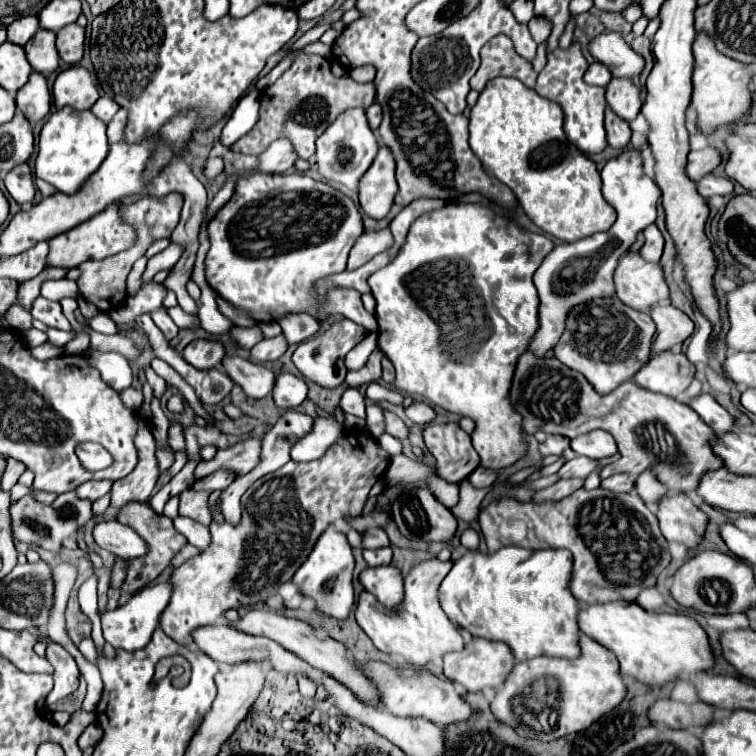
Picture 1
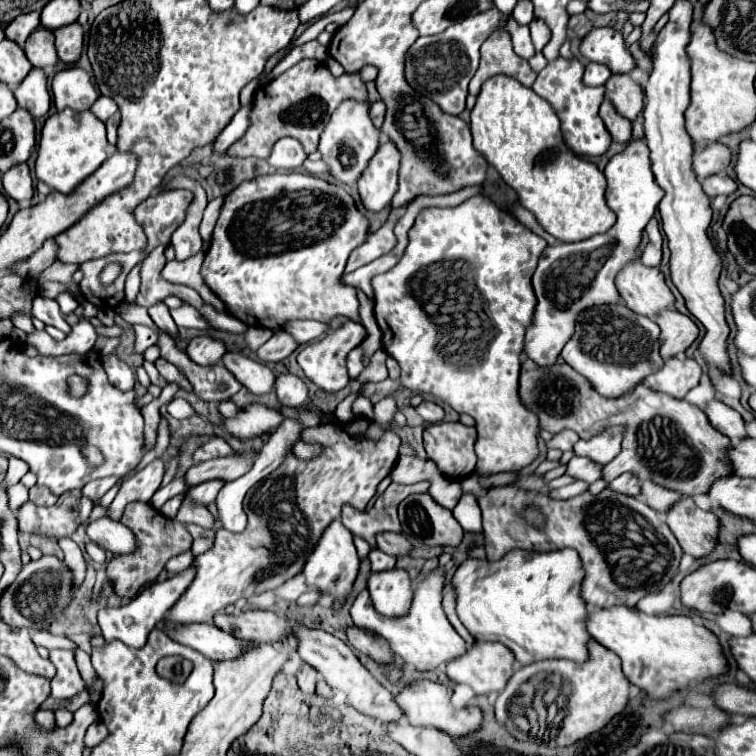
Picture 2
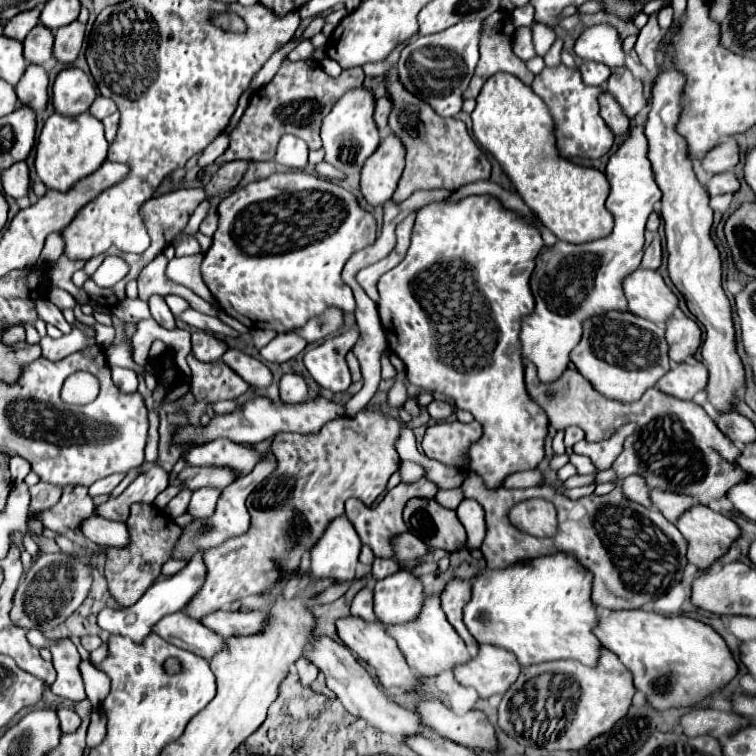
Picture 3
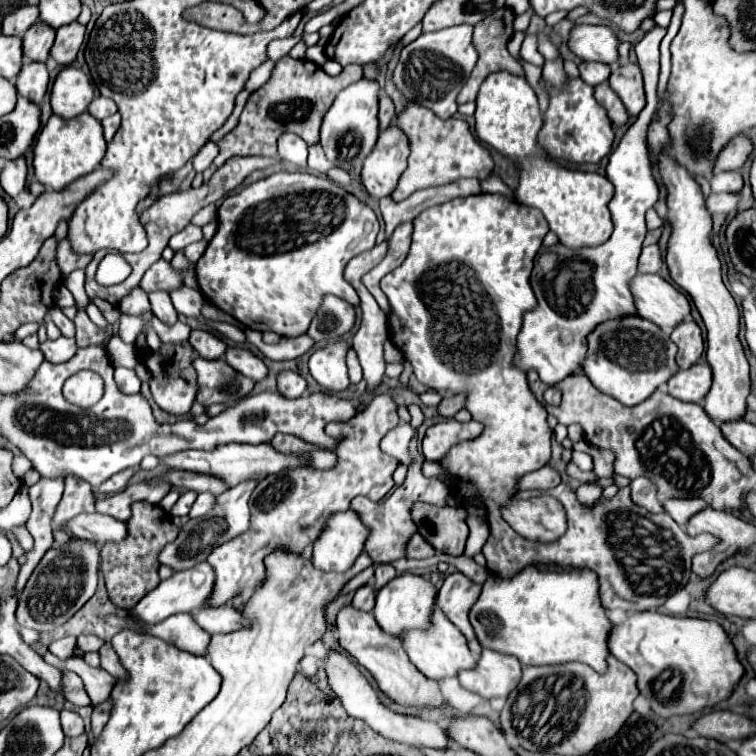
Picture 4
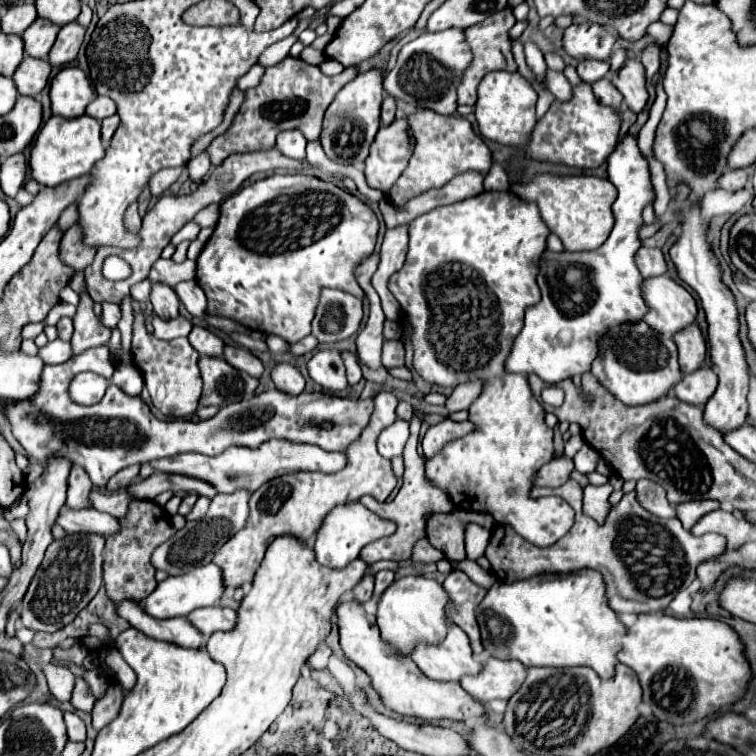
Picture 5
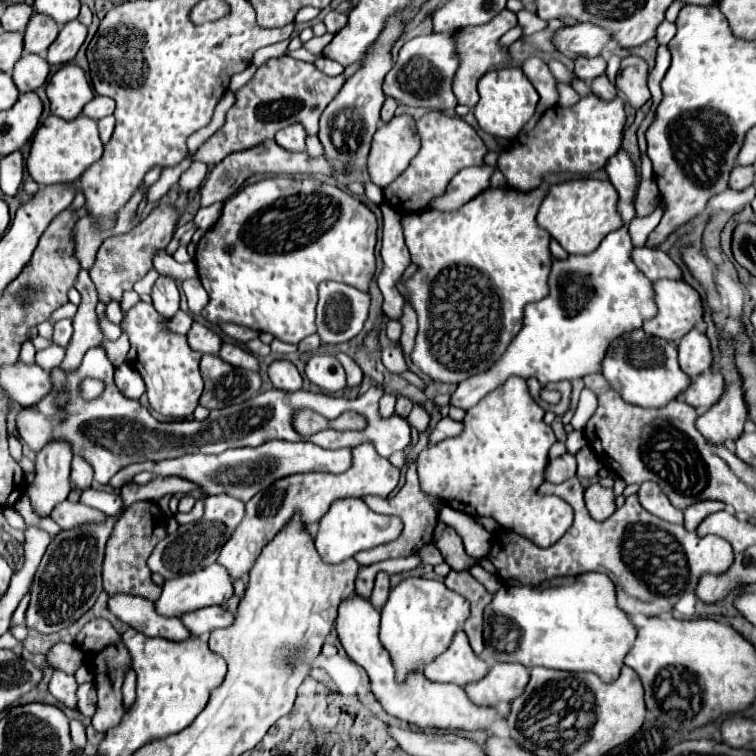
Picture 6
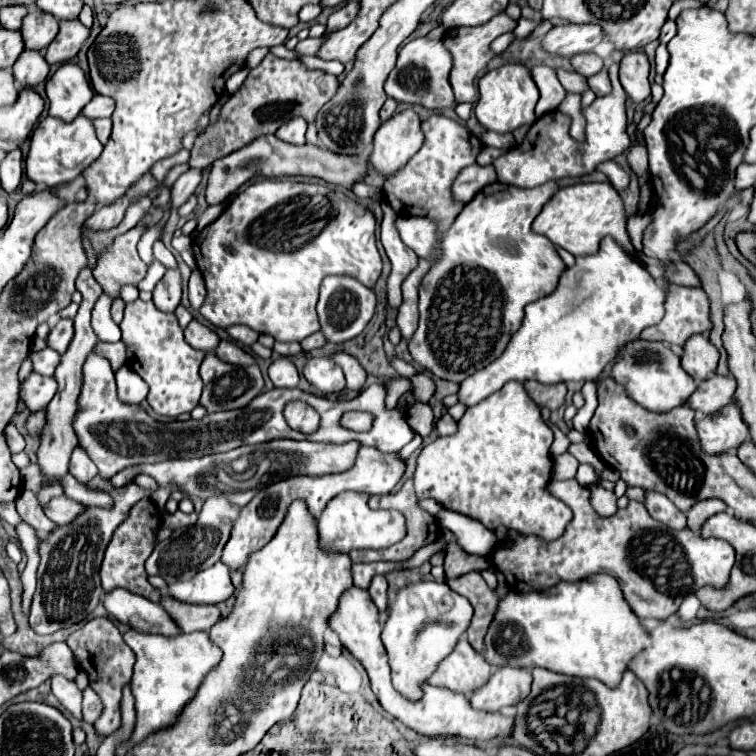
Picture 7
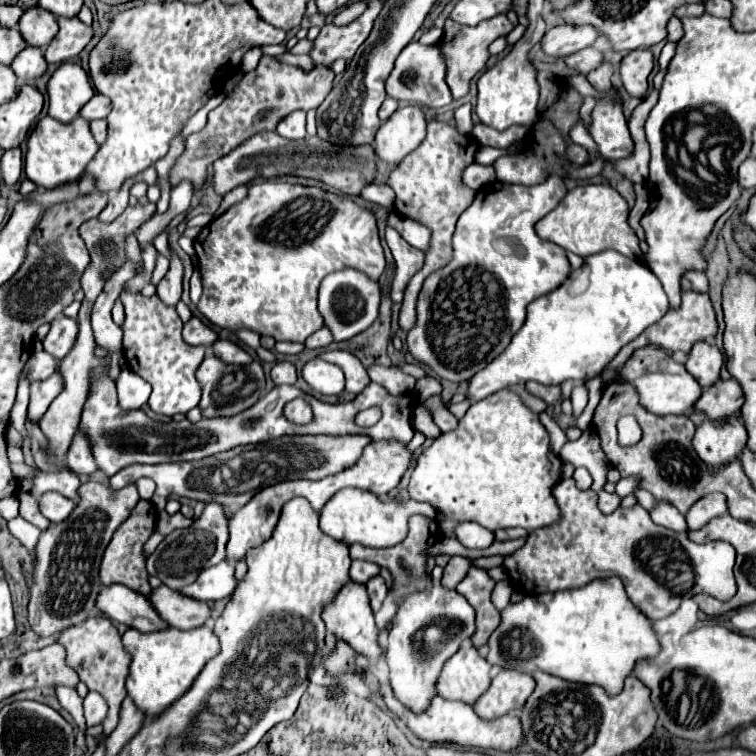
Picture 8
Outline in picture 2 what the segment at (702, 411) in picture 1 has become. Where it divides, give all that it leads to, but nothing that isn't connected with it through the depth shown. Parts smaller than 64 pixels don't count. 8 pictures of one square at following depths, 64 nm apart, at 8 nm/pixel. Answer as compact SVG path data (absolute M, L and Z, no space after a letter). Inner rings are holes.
M710 400L702 410L706 412L710 424L718 432L728 436L732 442L738 442L738 440L742 440L746 436L742 416L736 410L732 410L726 404L722 404L720 400Z

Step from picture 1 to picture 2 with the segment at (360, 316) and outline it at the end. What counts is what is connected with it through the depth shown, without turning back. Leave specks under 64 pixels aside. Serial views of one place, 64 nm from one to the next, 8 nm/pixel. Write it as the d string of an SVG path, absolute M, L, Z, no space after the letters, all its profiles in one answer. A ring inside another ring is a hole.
M268 174L268 176L256 176L252 180L244 180L240 186L236 186L226 198L224 198L224 206L220 210L220 218L214 226L214 232L212 232L212 242L210 242L210 248L206 252L206 258L202 262L202 278L204 282L210 286L210 290L226 304L226 310L246 322L246 324L252 324L252 326L262 326L262 328L280 328L284 322L290 322L290 320L296 320L296 318L314 318L318 322L330 322L334 316L342 314L354 322L360 322L360 302L358 302L358 296L356 296L356 290L350 288L350 286L344 286L340 284L340 276L344 274L344 266L346 266L346 260L350 256L350 252L360 246L364 242L368 234L368 220L364 218L364 214L356 208L354 200L350 198L350 194L340 188L340 186L334 186L322 178L314 178L310 174Z

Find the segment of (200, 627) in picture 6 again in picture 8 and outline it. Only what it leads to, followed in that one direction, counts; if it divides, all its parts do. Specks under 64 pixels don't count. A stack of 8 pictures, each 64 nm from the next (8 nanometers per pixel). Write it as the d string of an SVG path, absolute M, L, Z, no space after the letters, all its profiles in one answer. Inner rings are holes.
M168 586L152 590L150 600L152 604L156 604L160 616L164 616L164 620L168 620L168 624L178 630L194 630L204 624L210 624L212 620L212 610L206 602L180 596L176 590L170 590Z

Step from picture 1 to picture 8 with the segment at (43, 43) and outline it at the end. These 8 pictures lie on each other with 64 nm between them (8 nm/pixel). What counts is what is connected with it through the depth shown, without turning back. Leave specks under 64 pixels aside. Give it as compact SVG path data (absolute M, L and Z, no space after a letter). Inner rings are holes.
M34 6L24 12L18 28L28 46L46 48L58 32L58 22L50 12L40 6Z

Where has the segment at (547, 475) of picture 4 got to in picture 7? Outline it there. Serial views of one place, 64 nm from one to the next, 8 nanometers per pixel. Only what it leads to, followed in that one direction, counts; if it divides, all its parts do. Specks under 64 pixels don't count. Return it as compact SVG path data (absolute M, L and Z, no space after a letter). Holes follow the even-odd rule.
M564 452L562 456L554 458L554 468L552 468L552 480L564 480L564 478L574 478L578 470L578 460L570 454Z

